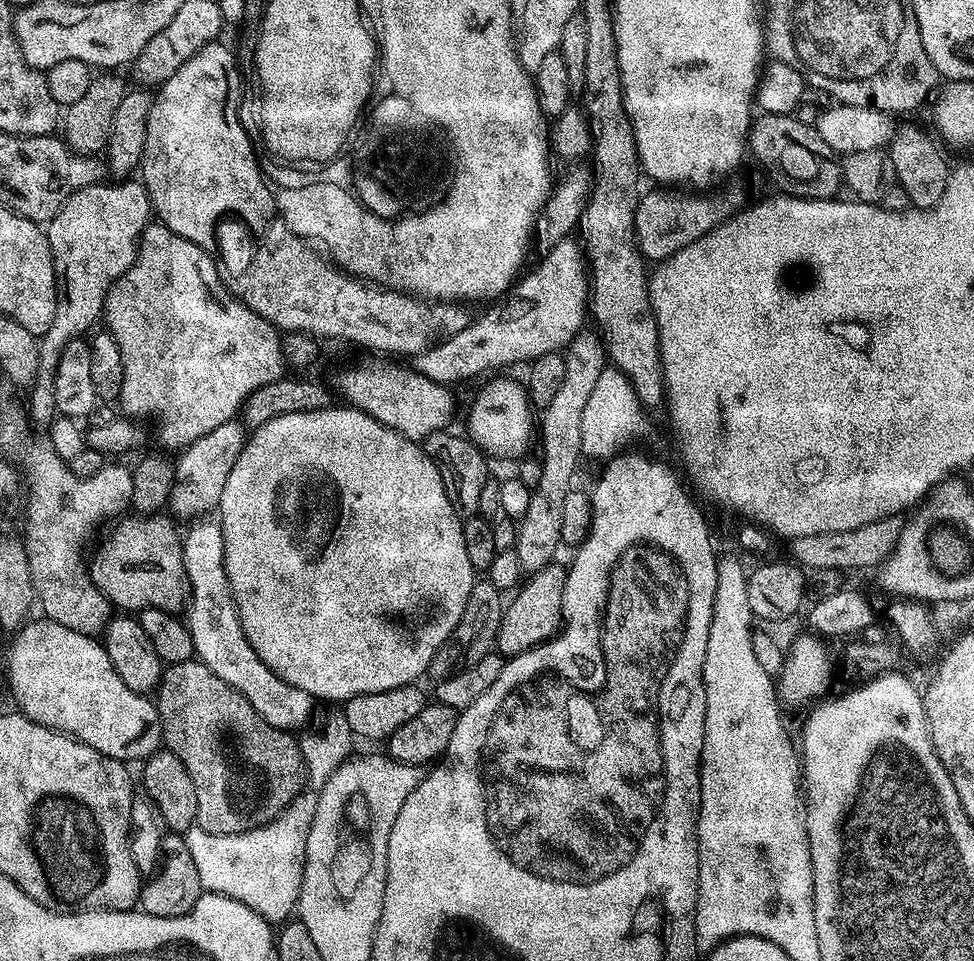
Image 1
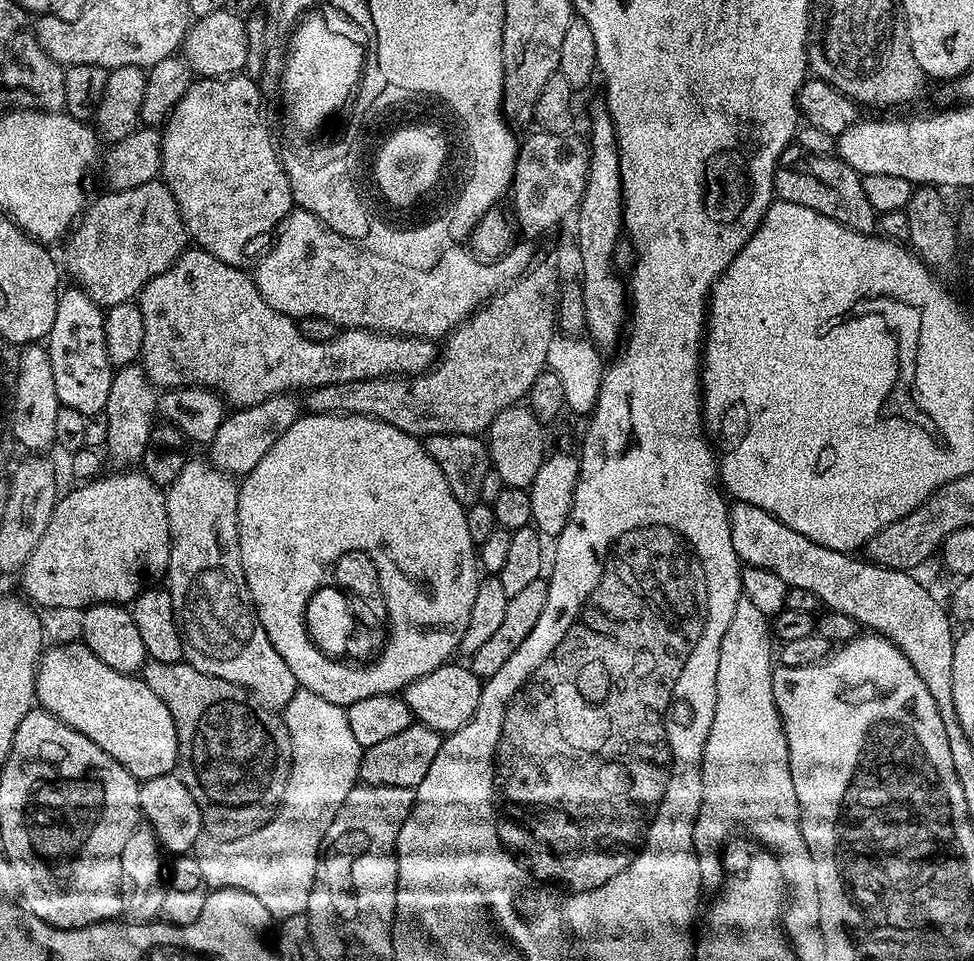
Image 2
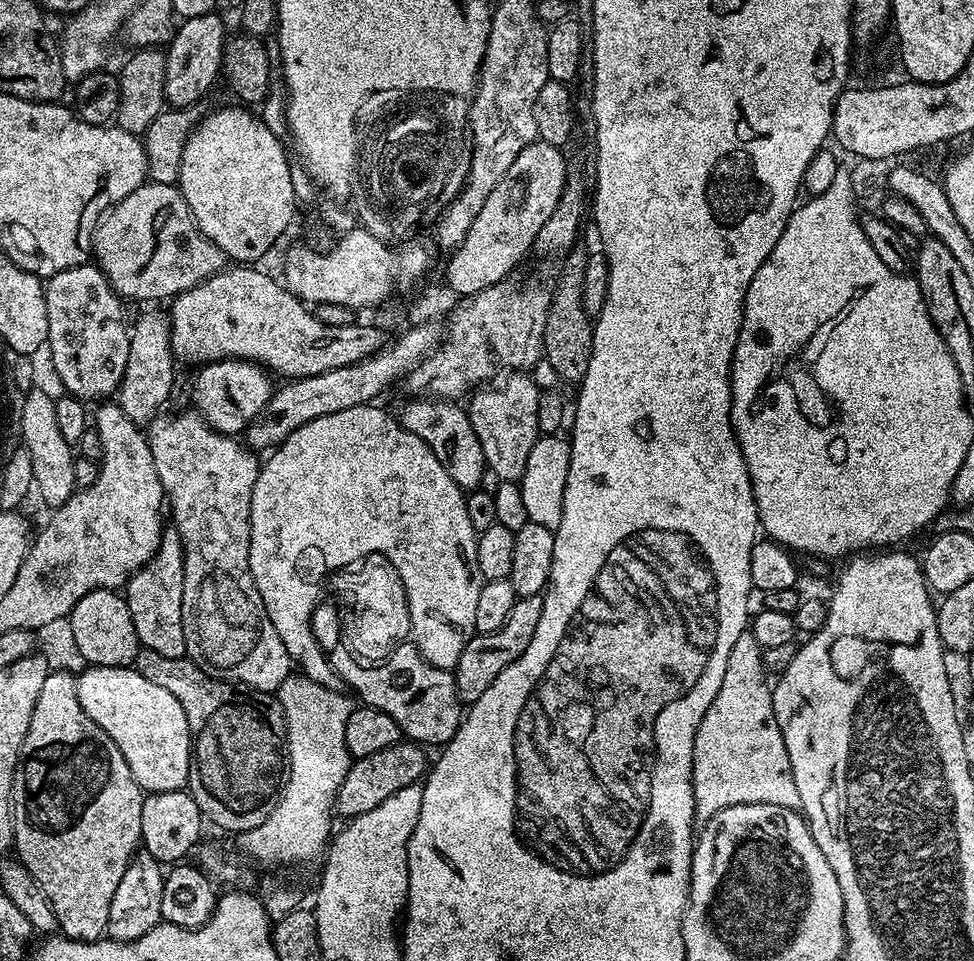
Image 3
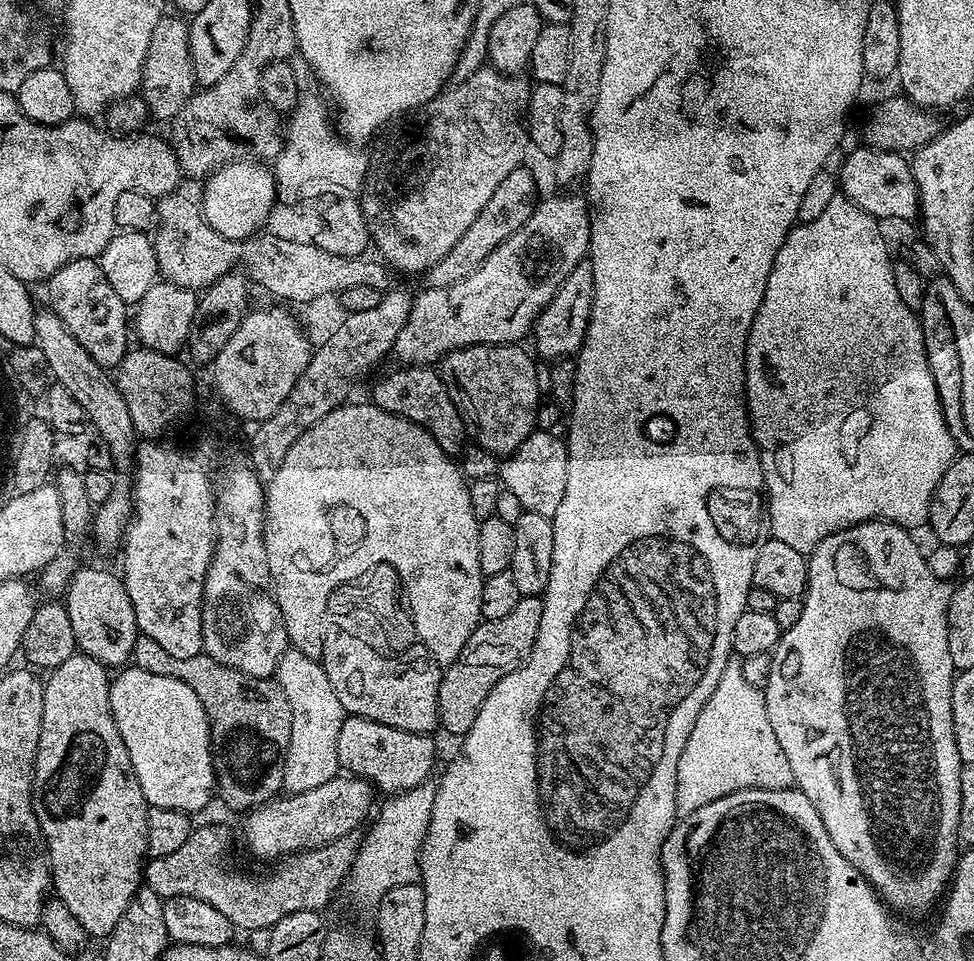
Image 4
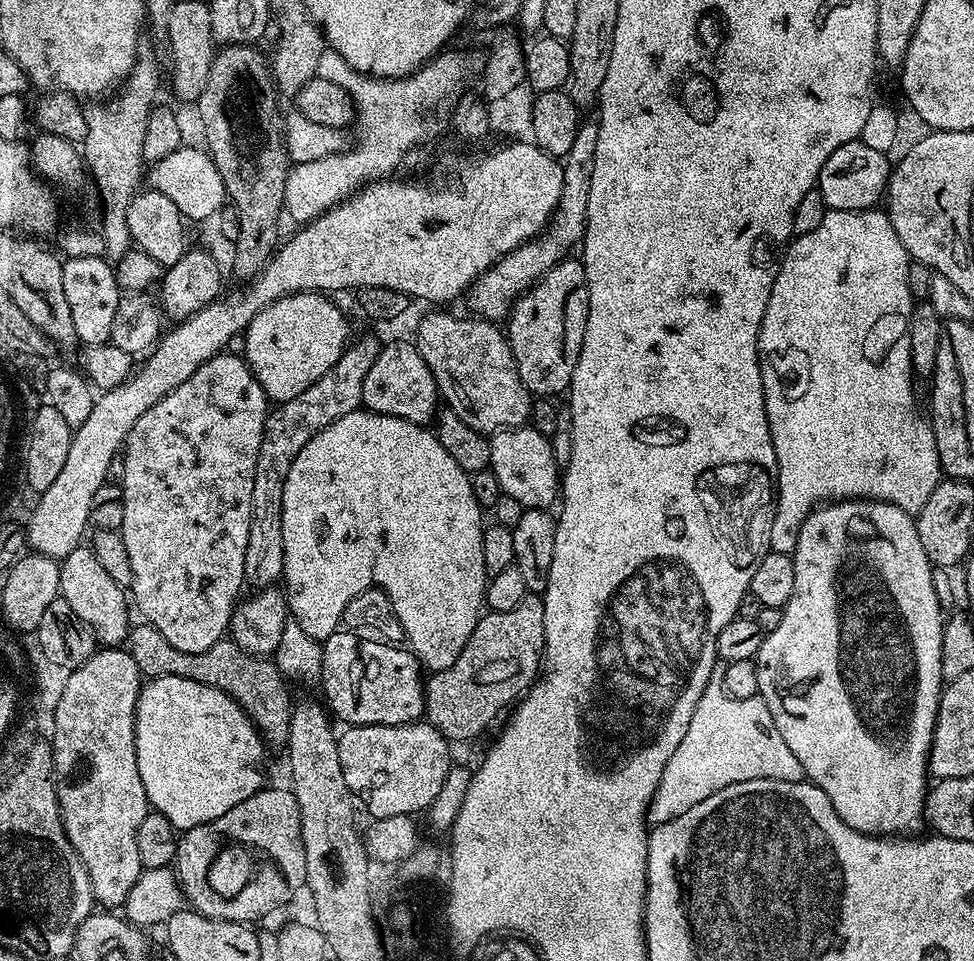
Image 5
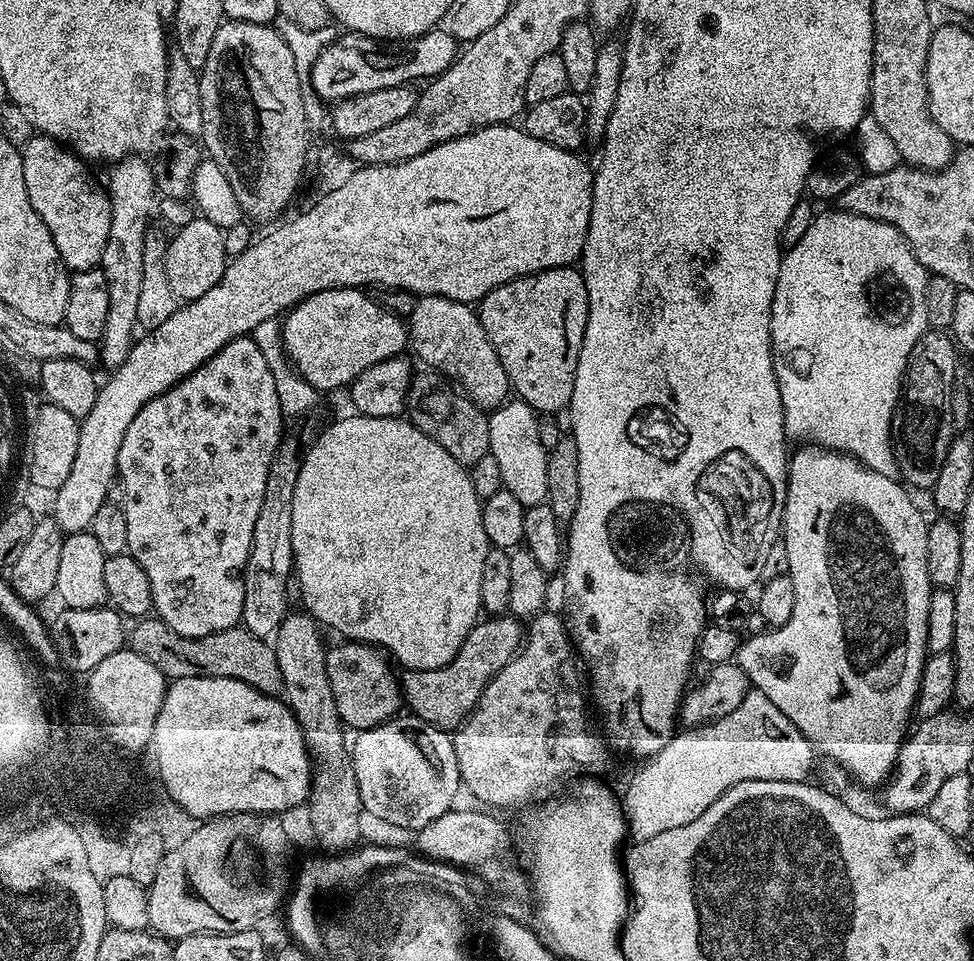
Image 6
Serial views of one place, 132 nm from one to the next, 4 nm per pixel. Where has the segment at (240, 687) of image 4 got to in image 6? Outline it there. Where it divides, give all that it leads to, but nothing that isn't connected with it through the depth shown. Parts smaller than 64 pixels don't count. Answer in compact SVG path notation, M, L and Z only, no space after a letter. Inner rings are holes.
M140 618L133 624L136 625L133 628L131 625L130 628L132 651L142 654L142 658L146 658L146 662L158 666L158 670L169 681L177 680L179 676L191 676L194 670L199 670L205 676L225 676L234 678L238 682L246 682L246 686L267 696L279 697L283 693L282 670L278 667L275 647L267 639L250 634L242 626L206 634L202 638L190 638L189 636L180 636L174 630L170 630L170 626L166 626L166 622L162 622L159 618Z

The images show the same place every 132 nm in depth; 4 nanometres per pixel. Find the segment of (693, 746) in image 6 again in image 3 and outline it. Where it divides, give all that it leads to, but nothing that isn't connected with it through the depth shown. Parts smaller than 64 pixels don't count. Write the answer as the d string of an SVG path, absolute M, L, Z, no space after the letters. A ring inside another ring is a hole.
M745 630L738 638L738 642L734 642L734 650L730 650L722 686L714 702L710 702L710 710L706 710L706 718L702 718L698 734L694 738L692 789L697 821L706 821L718 810L739 804L769 804L799 809L798 786L794 786L794 774L790 770L790 754L786 754L786 742L782 738L778 718L774 718L772 690L769 673L764 670L764 654L761 646L751 631Z

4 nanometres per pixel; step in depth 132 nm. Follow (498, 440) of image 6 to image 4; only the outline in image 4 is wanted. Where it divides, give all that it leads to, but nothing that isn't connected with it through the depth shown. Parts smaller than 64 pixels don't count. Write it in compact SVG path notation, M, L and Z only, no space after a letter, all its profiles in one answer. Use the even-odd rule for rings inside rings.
M552 430L531 432L526 442L522 442L522 446L518 446L518 450L514 450L498 468L498 476L503 487L518 497L518 502L522 502L525 512L542 514L549 518L556 513L558 506L562 506L568 469L567 443L561 437L559 440L556 434Z

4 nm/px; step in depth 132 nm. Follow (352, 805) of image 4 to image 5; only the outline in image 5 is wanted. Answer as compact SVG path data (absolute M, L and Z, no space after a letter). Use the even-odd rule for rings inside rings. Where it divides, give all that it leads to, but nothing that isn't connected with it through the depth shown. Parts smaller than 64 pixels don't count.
M265 786L259 792L254 793L246 802L238 802L234 810L226 810L222 818L214 818L214 822L206 822L202 826L194 826L187 829L179 837L176 845L176 858L174 861L174 871L177 880L180 881L181 888L184 889L185 901L195 911L202 913L203 916L218 918L219 920L233 920L239 924L248 924L249 922L260 922L264 915L270 913L274 907L282 906L294 894L294 890L306 883L308 875L306 874L306 850L302 838L302 826L300 825L300 807L296 801L296 795L287 787L271 788Z

